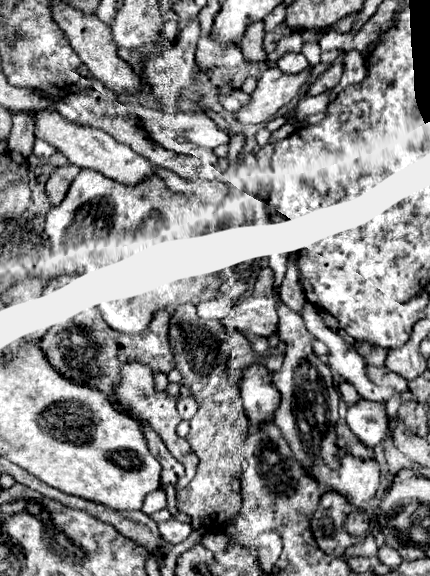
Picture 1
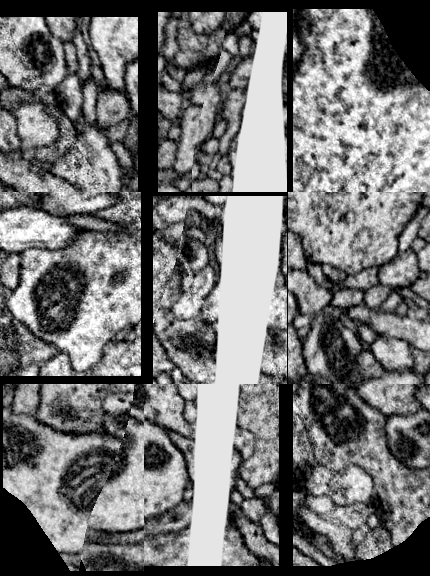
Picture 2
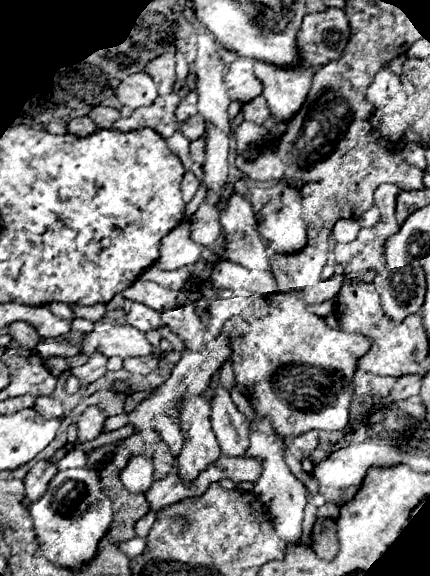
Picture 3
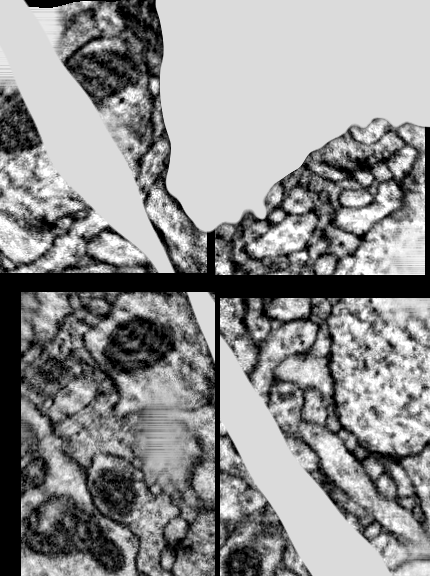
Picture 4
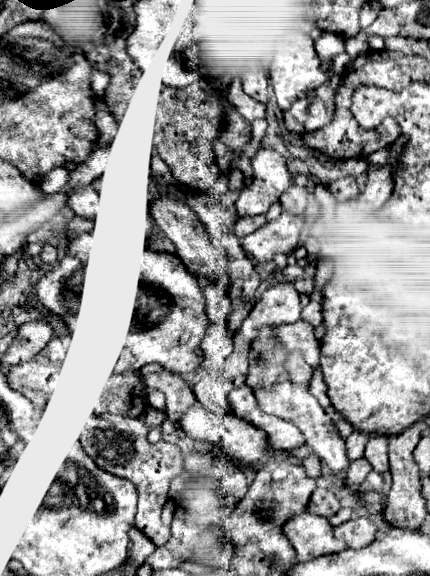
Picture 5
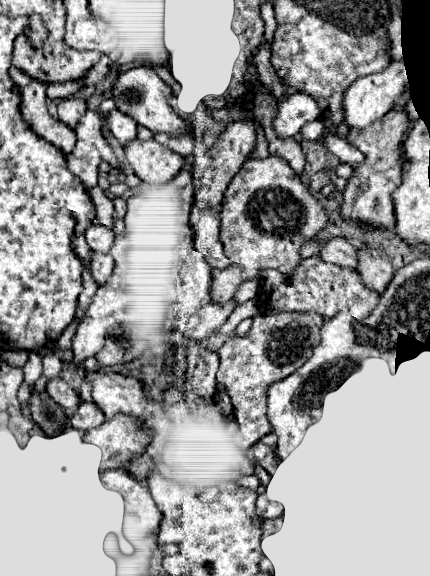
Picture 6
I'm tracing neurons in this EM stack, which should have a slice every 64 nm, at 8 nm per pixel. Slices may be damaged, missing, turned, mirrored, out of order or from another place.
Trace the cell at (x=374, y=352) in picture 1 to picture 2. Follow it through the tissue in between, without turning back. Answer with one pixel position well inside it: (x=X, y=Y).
(x=365, y=279)

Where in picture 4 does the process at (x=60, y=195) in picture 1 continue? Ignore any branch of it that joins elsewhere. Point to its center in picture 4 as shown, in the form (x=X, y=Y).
(x=99, y=308)

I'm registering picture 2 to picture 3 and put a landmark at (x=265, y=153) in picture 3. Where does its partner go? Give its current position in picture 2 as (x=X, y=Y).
(x=327, y=354)

